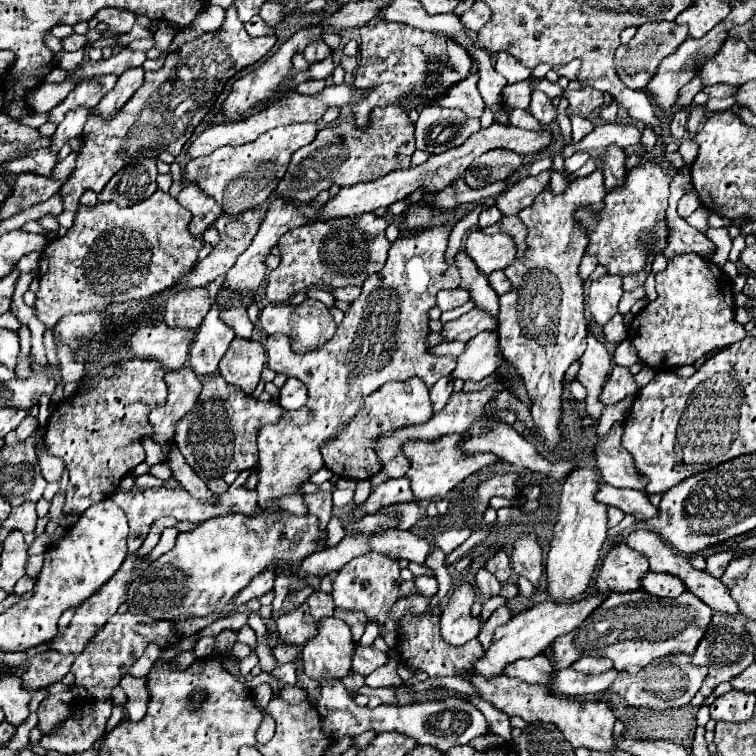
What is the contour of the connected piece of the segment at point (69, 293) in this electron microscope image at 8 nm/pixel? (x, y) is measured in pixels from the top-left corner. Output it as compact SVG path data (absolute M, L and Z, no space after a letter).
M157 189L149 199L127 209L121 209L115 203L79 207L75 215L75 227L69 229L65 237L57 237L53 243L47 243L45 251L41 253L39 263L41 287L35 299L35 313L39 321L51 329L65 313L101 311L111 303L145 299L171 289L197 263L197 251L203 245L203 239L191 237L187 229L189 221L191 213L183 209L175 197L171 197L161 189Z

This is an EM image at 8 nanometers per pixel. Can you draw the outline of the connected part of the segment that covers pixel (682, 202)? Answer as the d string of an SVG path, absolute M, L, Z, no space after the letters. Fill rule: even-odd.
M693 191L693 195L683 195L681 199L679 199L679 207L677 207L677 213L681 213L681 217L683 219L687 219L695 209L699 209L701 207L701 203L699 203L699 197L695 195L695 191Z

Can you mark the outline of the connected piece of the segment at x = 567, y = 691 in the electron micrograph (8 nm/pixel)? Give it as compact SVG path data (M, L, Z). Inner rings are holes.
M567 667L563 671L555 673L555 681L549 683L549 689L553 693L559 693L563 697L583 697L583 695L591 695L591 693L599 693L611 687L611 683L617 677L617 669L609 669L607 673L601 675L583 675L577 673L575 669Z

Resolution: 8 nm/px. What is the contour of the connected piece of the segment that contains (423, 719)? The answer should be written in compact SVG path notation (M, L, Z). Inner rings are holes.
M323 679L319 683L321 689L321 699L317 703L317 711L321 715L323 723L323 733L329 739L341 739L345 735L361 735L365 731L375 731L375 733L387 733L395 731L401 735L407 735L417 741L417 745L431 745L445 753L451 747L457 745L467 745L475 737L487 737L491 735L489 723L485 715L471 703L461 701L457 697L445 699L445 701L429 701L429 703L413 703L405 707L393 707L393 705L379 705L377 709L361 709L355 705L353 697L347 693L343 683L329 683Z

